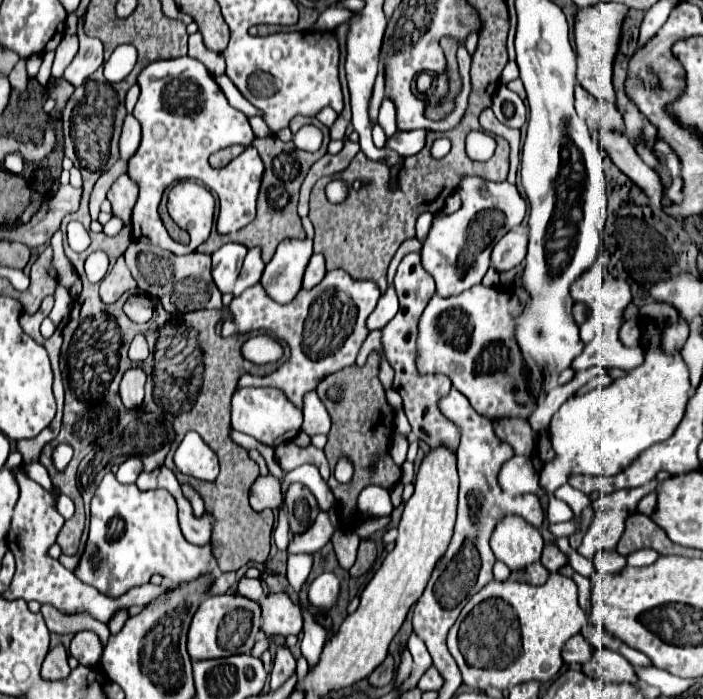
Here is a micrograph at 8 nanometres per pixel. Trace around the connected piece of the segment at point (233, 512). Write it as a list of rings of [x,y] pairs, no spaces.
[[[202,309],[196,311],[196,331],[198,331],[198,343],[204,351],[204,377],[200,385],[200,393],[186,413],[180,413],[178,419],[174,421],[174,429],[178,437],[184,437],[188,431],[200,433],[200,437],[214,449],[214,453],[220,459],[220,475],[214,482],[203,482],[194,477],[182,475],[174,467],[174,451],[168,453],[164,465],[170,467],[177,476],[180,483],[192,485],[204,499],[206,511],[214,515],[214,533],[212,533],[212,543],[214,543],[214,555],[216,555],[216,565],[220,571],[238,571],[246,563],[256,561],[264,563],[270,553],[270,533],[272,533],[272,511],[266,509],[262,513],[256,513],[248,505],[248,491],[250,485],[258,477],[258,465],[248,457],[248,451],[230,439],[230,395],[236,389],[236,381],[240,373],[244,373],[242,365],[242,343],[246,337],[220,337],[216,335],[214,327],[220,321],[220,317],[226,317],[226,311],[218,309]]]

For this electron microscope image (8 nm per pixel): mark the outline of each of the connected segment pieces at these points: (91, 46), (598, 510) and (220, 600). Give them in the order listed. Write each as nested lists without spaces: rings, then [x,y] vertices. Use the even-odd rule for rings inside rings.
[[[85,14],[80,19],[77,28],[79,39],[78,53],[76,53],[74,61],[68,65],[68,69],[64,71],[64,79],[68,83],[72,83],[74,87],[80,87],[104,63],[104,47],[102,47],[102,41],[84,35],[84,21]]]
[[[650,481],[642,487],[626,489],[626,491],[614,491],[610,495],[604,495],[592,503],[594,507],[594,521],[590,529],[584,535],[582,545],[578,547],[578,553],[586,559],[592,559],[602,549],[616,549],[618,539],[624,533],[624,519],[636,511],[636,503],[654,491],[658,481]]]
[[[226,593],[226,595],[208,597],[194,613],[190,629],[188,629],[188,653],[192,661],[230,657],[236,653],[250,653],[254,639],[256,639],[252,631],[252,617],[256,617],[258,611],[260,611],[258,603],[248,601],[240,595]]]

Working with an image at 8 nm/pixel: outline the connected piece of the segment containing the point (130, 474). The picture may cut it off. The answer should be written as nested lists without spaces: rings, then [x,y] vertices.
[[[126,459],[126,461],[120,465],[120,469],[118,469],[118,473],[116,473],[116,479],[118,479],[120,483],[134,483],[136,477],[138,477],[142,471],[144,471],[144,467],[142,467],[142,461],[140,461],[140,459]]]

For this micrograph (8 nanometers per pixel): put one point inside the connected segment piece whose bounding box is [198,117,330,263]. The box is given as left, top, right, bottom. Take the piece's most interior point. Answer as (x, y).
(277, 219)

